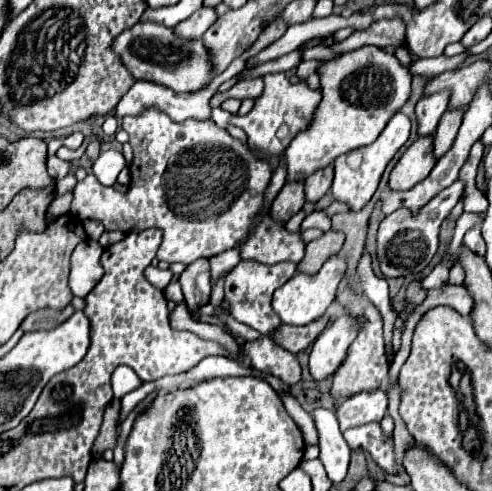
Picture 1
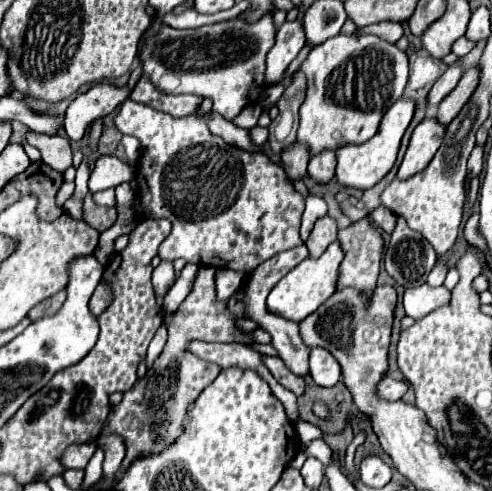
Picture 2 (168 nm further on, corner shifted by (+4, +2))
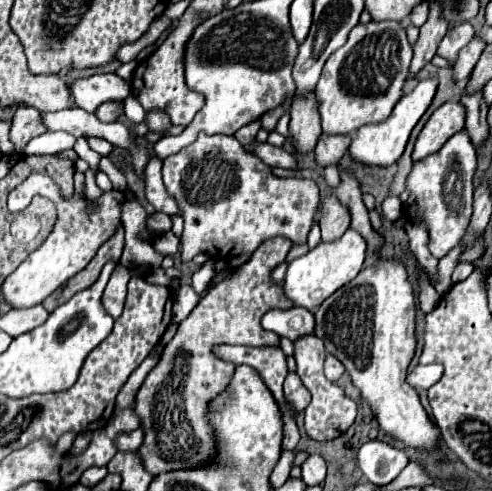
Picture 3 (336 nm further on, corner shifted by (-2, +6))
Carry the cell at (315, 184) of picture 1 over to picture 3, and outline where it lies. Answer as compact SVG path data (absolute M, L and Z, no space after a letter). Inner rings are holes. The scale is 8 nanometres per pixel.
M322 134L318 144L316 144L316 162L318 162L318 166L326 168L326 166L332 166L332 164L338 164L340 158L346 154L348 146L350 146L350 136Z

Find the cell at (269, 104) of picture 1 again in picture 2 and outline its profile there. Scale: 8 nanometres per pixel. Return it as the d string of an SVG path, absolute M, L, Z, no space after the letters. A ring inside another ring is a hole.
M294 20L294 22L284 22L280 28L278 28L278 34L276 34L276 44L274 48L268 52L268 68L266 68L266 82L268 84L276 84L288 64L290 64L299 54L300 50L305 45L305 33L302 28L302 22L300 20Z

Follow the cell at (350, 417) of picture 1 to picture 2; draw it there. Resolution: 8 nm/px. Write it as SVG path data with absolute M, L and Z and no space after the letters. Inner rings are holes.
M386 376L380 384L378 384L378 390L376 394L380 394L380 398L386 398L386 400L400 400L408 390L408 384L404 380L394 380L390 376Z

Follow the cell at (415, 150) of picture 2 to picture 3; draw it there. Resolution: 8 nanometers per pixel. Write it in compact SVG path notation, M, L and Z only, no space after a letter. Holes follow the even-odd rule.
M446 102L442 104L426 122L426 126L422 128L416 144L414 144L414 152L412 152L412 160L418 162L434 152L438 152L446 138L454 136L462 126L464 126L464 118L466 118L466 108L458 102Z

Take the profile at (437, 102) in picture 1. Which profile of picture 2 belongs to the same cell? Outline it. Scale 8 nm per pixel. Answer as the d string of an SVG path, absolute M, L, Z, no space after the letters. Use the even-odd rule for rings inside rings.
M456 60L454 64L450 64L448 70L446 70L446 72L436 80L436 84L432 86L430 96L428 96L428 102L430 102L430 104L440 104L440 102L446 98L446 94L458 84L458 80L462 78L462 74L464 74L464 70L462 70L462 66L460 66L460 60Z

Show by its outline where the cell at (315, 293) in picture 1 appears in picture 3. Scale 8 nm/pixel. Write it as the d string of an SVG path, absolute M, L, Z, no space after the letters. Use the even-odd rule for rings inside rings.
M346 230L346 234L336 242L320 242L308 254L290 262L282 284L284 296L292 300L296 306L308 308L312 312L362 270L364 258L366 258L366 242L356 230Z

